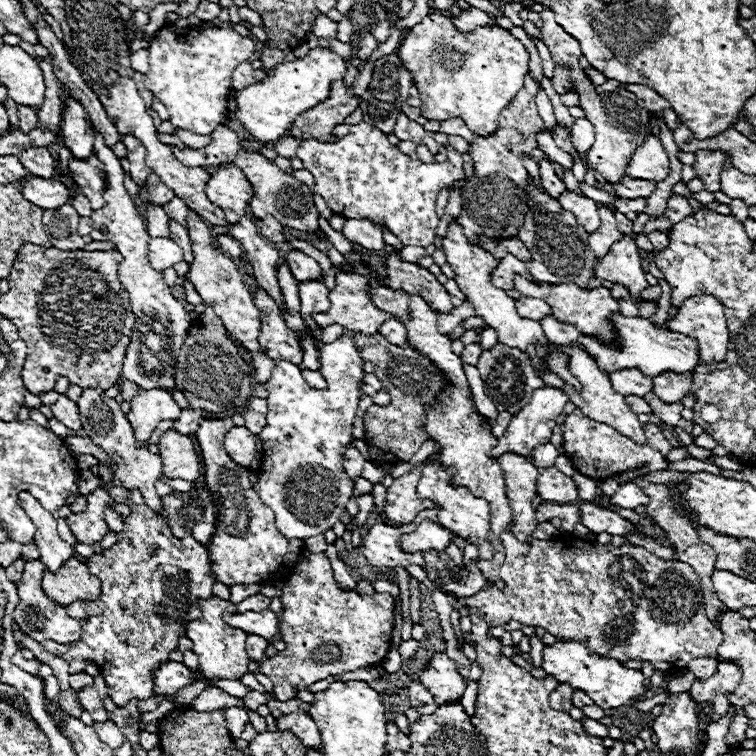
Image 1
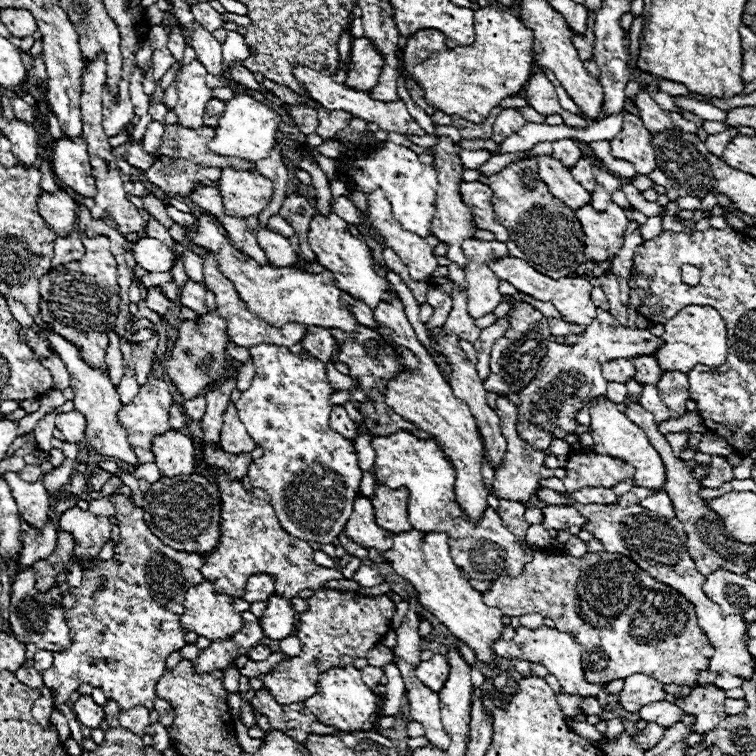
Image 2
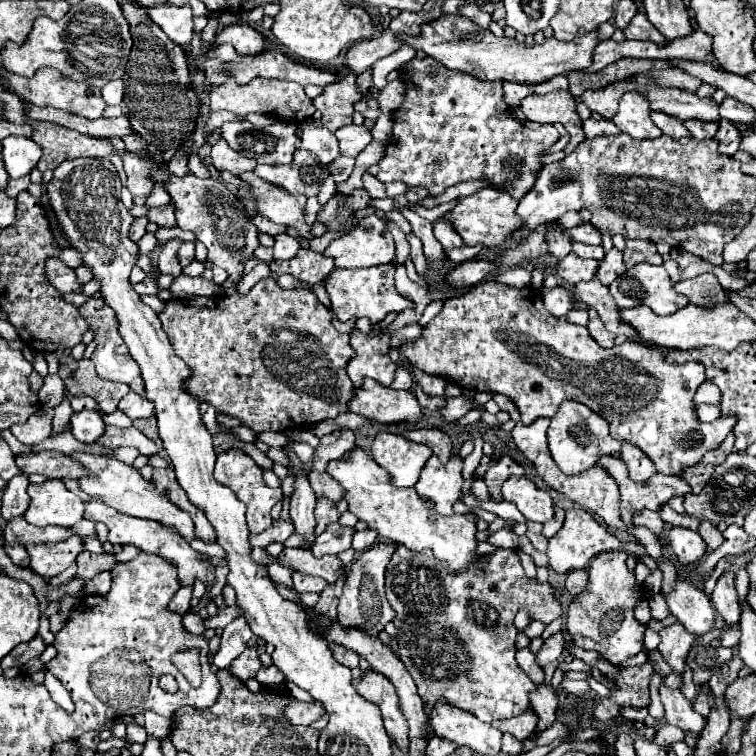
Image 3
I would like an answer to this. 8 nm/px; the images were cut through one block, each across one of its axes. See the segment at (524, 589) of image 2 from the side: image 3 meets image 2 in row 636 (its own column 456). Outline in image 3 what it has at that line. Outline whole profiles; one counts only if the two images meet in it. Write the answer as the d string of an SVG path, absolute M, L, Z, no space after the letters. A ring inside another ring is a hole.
M396 550L388 564L388 580L386 580L386 598L390 606L396 610L394 626L398 632L398 654L406 664L406 670L412 674L418 694L424 700L424 708L428 714L426 720L426 740L434 734L430 730L430 710L438 700L446 700L450 706L472 712L482 722L504 720L510 716L518 716L524 710L530 710L528 694L536 688L536 684L524 674L524 670L516 664L514 654L514 638L516 628L512 624L518 608L528 608L532 620L540 620L542 624L550 624L562 614L560 602L554 596L550 584L542 584L536 578L526 578L516 550L502 550L482 556L478 564L472 564L468 570L452 574L444 562L438 562L428 550L414 554L410 550Z

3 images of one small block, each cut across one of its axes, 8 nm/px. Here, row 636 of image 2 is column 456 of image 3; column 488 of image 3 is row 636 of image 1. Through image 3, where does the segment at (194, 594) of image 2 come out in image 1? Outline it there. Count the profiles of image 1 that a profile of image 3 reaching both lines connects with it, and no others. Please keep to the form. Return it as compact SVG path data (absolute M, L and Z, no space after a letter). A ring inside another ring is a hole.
M212 596L208 600L200 602L202 608L202 618L194 620L186 626L186 636L194 642L192 644L192 652L198 654L200 658L200 670L206 678L230 678L230 680L240 680L246 672L248 672L248 662L250 658L246 656L246 632L230 628L228 624L224 624L222 614L224 612L234 612L236 606L228 600L222 600L218 596Z

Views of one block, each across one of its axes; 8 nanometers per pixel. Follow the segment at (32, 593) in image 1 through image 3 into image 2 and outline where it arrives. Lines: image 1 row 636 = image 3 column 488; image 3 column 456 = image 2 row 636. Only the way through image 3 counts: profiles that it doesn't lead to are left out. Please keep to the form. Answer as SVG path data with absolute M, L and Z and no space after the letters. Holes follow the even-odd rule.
M34 570L18 572L12 582L12 602L10 602L10 624L12 632L20 642L36 644L40 650L48 652L62 652L70 646L70 630L64 620L62 612L62 592L60 588L50 588L48 592L36 590L36 576Z

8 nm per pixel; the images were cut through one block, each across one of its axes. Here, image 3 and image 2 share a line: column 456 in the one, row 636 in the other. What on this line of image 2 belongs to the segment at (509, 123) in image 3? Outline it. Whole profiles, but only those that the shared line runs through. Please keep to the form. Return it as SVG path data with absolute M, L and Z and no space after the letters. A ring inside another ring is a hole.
M124 494L110 496L110 502L116 508L116 520L120 528L118 544L114 546L114 554L110 560L100 562L92 568L84 568L82 586L70 588L64 594L62 606L66 610L66 624L70 626L72 646L64 652L54 652L54 662L48 670L42 672L42 680L48 688L56 690L56 706L70 700L70 694L80 688L82 682L92 684L94 688L102 688L108 700L118 702L120 710L128 710L134 706L144 706L154 710L156 698L156 682L164 674L166 658L184 648L186 630L180 624L184 594L190 586L204 582L200 568L204 558L194 552L174 550L166 546L160 538L156 538L144 522L144 508L136 506L132 498Z

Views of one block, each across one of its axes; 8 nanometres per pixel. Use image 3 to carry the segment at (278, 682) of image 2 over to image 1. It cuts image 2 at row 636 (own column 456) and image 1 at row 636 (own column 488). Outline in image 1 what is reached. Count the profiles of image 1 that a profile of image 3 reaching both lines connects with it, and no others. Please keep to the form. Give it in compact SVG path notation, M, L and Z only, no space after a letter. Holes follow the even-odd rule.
M308 550L298 558L294 572L282 582L282 620L280 620L280 638L286 642L286 650L278 652L274 658L268 658L260 664L260 672L266 674L274 684L274 696L278 700L296 698L296 688L306 688L328 676L338 676L362 666L380 664L390 648L392 630L394 630L394 598L392 594L358 594L354 590L340 590L334 582L330 560L320 552L312 554Z

